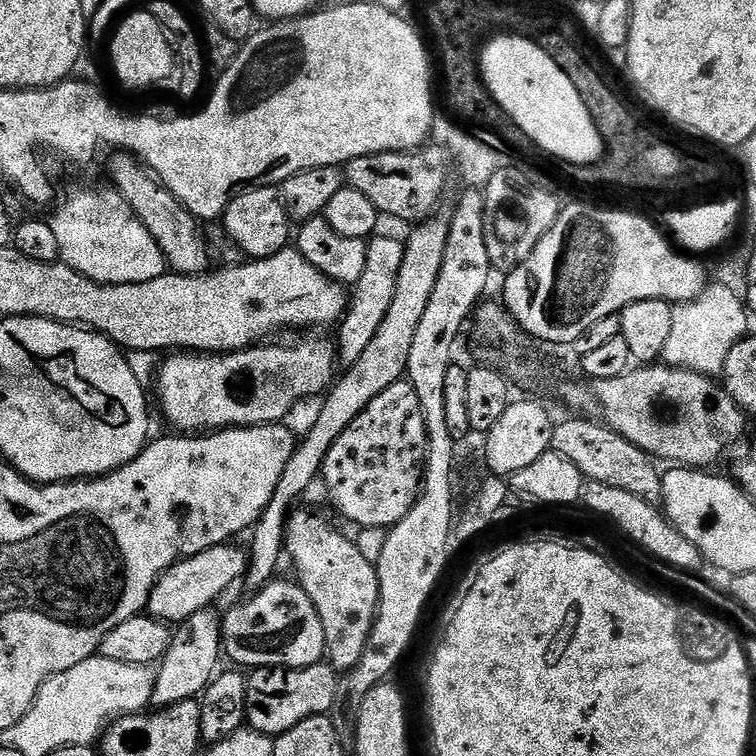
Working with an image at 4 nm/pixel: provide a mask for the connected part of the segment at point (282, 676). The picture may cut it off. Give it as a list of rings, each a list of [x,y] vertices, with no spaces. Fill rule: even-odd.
[[[327,662],[305,668],[258,668],[247,677],[246,692],[247,727],[263,736],[277,737],[294,730],[298,722],[311,716],[327,716],[331,713],[338,694],[341,677]]]

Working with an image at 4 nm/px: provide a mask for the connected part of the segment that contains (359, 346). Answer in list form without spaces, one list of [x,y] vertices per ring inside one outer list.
[[[376,234],[368,240],[366,250],[366,270],[362,270],[362,278],[351,289],[348,311],[339,321],[340,344],[338,340],[338,360],[341,365],[349,366],[358,362],[370,346],[374,334],[378,334],[378,326],[382,326],[382,318],[390,311],[394,303],[394,290],[398,290],[398,272],[402,270],[404,258],[404,240],[395,240],[392,236]]]

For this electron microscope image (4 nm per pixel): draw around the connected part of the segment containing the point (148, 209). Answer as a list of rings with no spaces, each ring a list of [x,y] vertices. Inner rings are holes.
[[[113,151],[108,160],[108,176],[111,187],[119,192],[120,197],[128,203],[130,210],[150,230],[150,238],[158,242],[158,246],[164,255],[165,265],[173,273],[182,276],[203,276],[209,271],[213,253],[201,221],[189,210],[170,190],[156,179],[152,169],[139,160],[137,156],[131,156],[128,152]]]

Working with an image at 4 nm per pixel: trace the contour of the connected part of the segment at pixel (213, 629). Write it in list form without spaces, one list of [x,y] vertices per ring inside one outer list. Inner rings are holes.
[[[204,608],[198,614],[194,614],[190,619],[185,620],[173,631],[172,641],[166,650],[164,659],[160,661],[156,668],[156,685],[152,695],[152,704],[157,709],[168,708],[172,704],[177,704],[183,700],[195,700],[203,694],[221,667],[222,661],[222,641],[220,638],[220,626],[222,623],[219,615],[215,616],[212,608]]]

